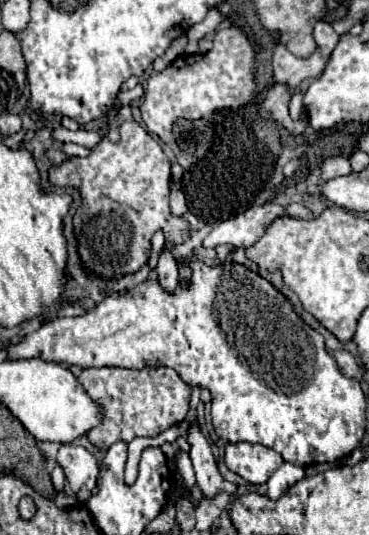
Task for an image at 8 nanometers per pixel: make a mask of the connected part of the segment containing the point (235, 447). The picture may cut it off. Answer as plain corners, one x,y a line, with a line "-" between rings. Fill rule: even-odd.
233,443
225,449
225,463
231,471
249,483
267,483
267,479
283,465
283,457
263,445

